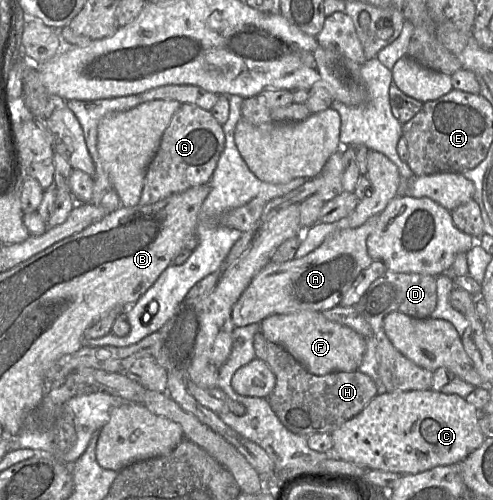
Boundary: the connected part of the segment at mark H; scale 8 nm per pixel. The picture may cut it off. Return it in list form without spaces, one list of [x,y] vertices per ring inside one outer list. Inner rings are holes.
[[[262,332],[254,336],[256,358],[266,362],[276,377],[276,384],[267,398],[283,425],[295,434],[308,437],[314,433],[331,433],[360,413],[377,395],[375,382],[366,374],[334,372],[323,376],[309,373],[280,345],[268,341]]]

